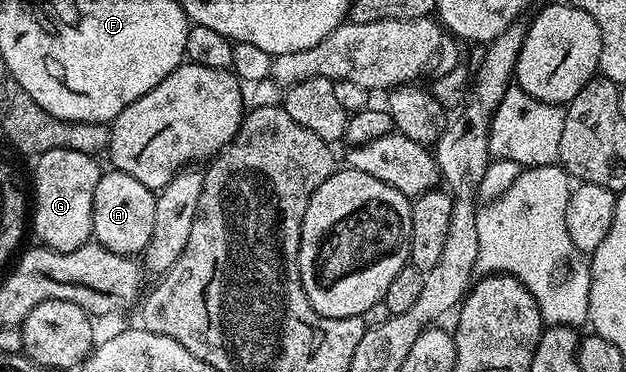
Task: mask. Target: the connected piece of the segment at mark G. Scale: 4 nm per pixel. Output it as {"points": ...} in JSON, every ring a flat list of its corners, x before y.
{"points":[[48,150,44,155,37,157,34,168,34,196,32,192,32,232,39,236,41,243,58,252,71,252,84,246,91,239,94,227,92,226,92,198,96,194,96,182,102,177,103,169,98,168,99,161,88,154,80,154,80,150]]}

